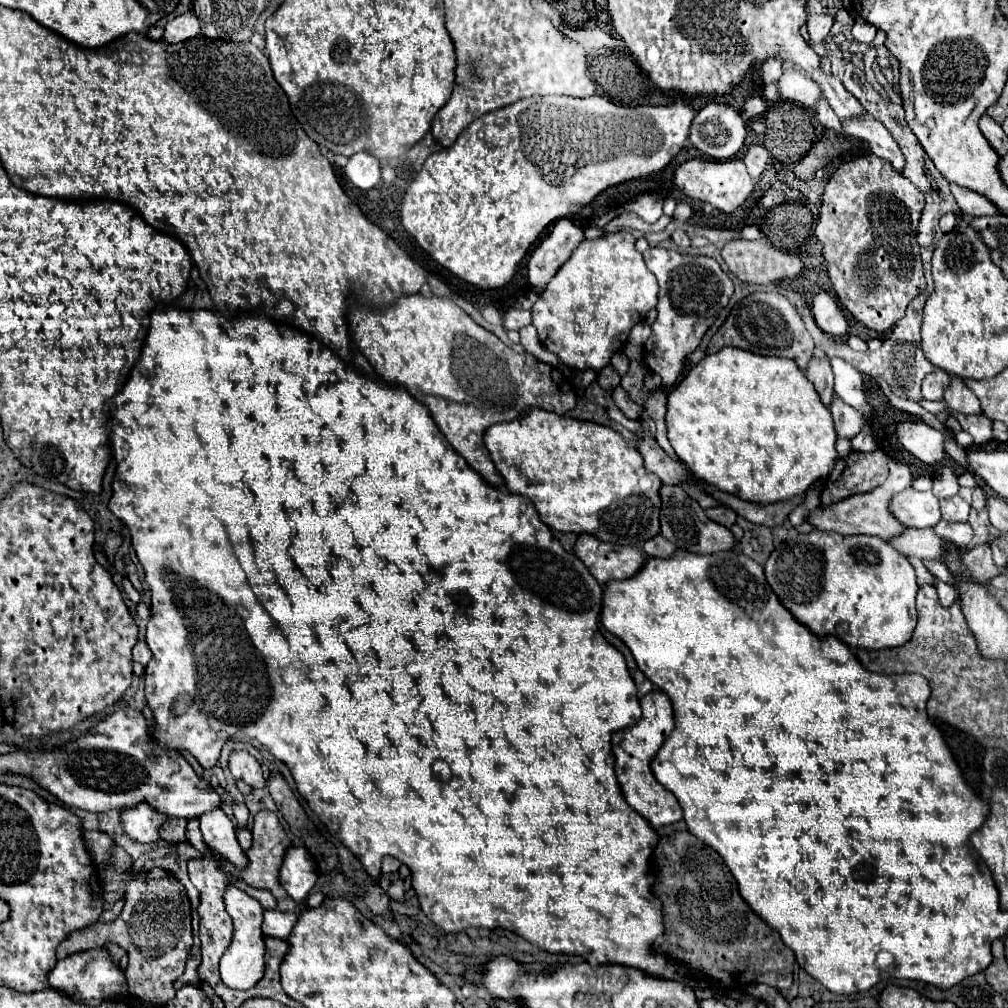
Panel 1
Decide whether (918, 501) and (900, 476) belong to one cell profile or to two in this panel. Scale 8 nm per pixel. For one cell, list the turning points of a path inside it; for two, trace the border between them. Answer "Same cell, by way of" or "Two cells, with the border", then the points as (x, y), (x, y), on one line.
Two cells, with the border (904, 527), (891, 514), (889, 506), (891, 498), (895, 494), (902, 492), (905, 488), (912, 487)

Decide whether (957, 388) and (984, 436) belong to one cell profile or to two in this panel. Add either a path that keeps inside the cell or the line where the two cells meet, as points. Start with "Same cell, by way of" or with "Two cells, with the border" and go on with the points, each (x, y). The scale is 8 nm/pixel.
Two cells, with the border (949, 409), (953, 409), (957, 412), (968, 415), (982, 413)

